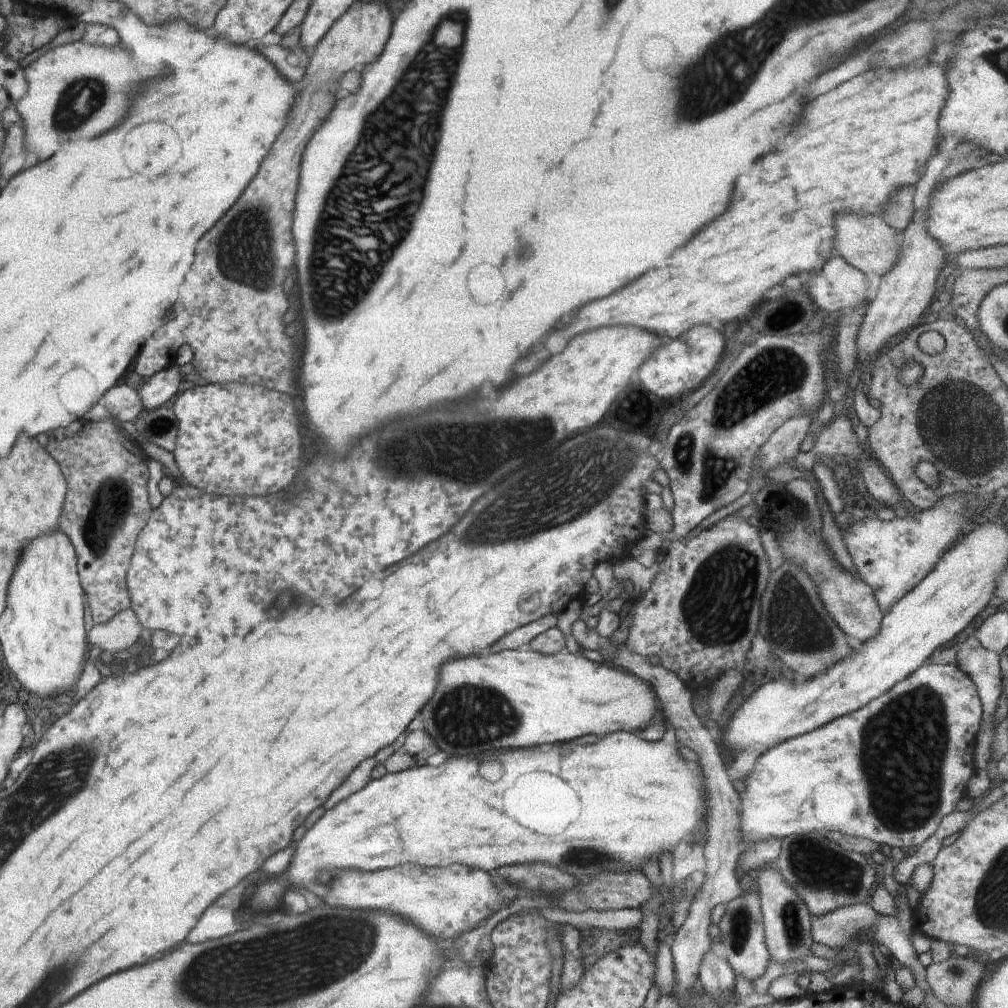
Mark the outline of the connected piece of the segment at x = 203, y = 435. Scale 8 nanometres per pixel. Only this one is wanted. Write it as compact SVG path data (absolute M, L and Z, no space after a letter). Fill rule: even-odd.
M242 383L208 384L182 392L172 409L179 422L172 453L188 485L208 494L266 496L280 492L296 476L302 444L288 394Z

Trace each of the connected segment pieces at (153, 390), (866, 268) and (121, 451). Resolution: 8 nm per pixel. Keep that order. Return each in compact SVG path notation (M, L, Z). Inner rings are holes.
M167 366L164 370L154 373L148 382L140 388L138 394L144 412L154 410L173 398L182 379L180 366Z
M845 213L837 215L835 222L834 253L854 268L874 279L882 278L897 263L901 254L903 234L899 233L882 216Z
M102 419L100 421L88 421L84 424L80 424L80 428L76 432L70 432L68 428L64 427L64 430L53 430L50 431L48 436L48 443L46 444L46 450L50 451L55 459L60 463L61 470L64 472L66 480L68 480L68 492L65 494L64 510L61 512L61 518L58 528L69 536L70 542L73 543L74 547L77 547L78 555L78 570L81 573L82 588L86 593L86 600L89 601L90 612L92 612L92 620L95 624L102 624L112 620L118 613L131 607L131 598L127 589L127 572L130 568L130 559L134 552L136 544L136 538L146 523L149 521L153 508L148 503L148 492L146 484L148 482L148 465L146 456L138 454L142 452L138 446L130 443L126 439L126 436L121 432L118 432L118 426L116 426L110 419Z

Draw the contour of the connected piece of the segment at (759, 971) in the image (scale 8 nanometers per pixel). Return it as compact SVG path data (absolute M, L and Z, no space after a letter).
M754 887L740 899L731 900L724 904L724 915L717 924L720 929L720 951L728 961L736 975L754 982L760 978L769 967L769 952L765 943L765 934L761 913L761 904Z

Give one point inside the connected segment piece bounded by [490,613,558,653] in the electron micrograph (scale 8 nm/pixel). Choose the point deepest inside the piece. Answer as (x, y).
(521, 636)

